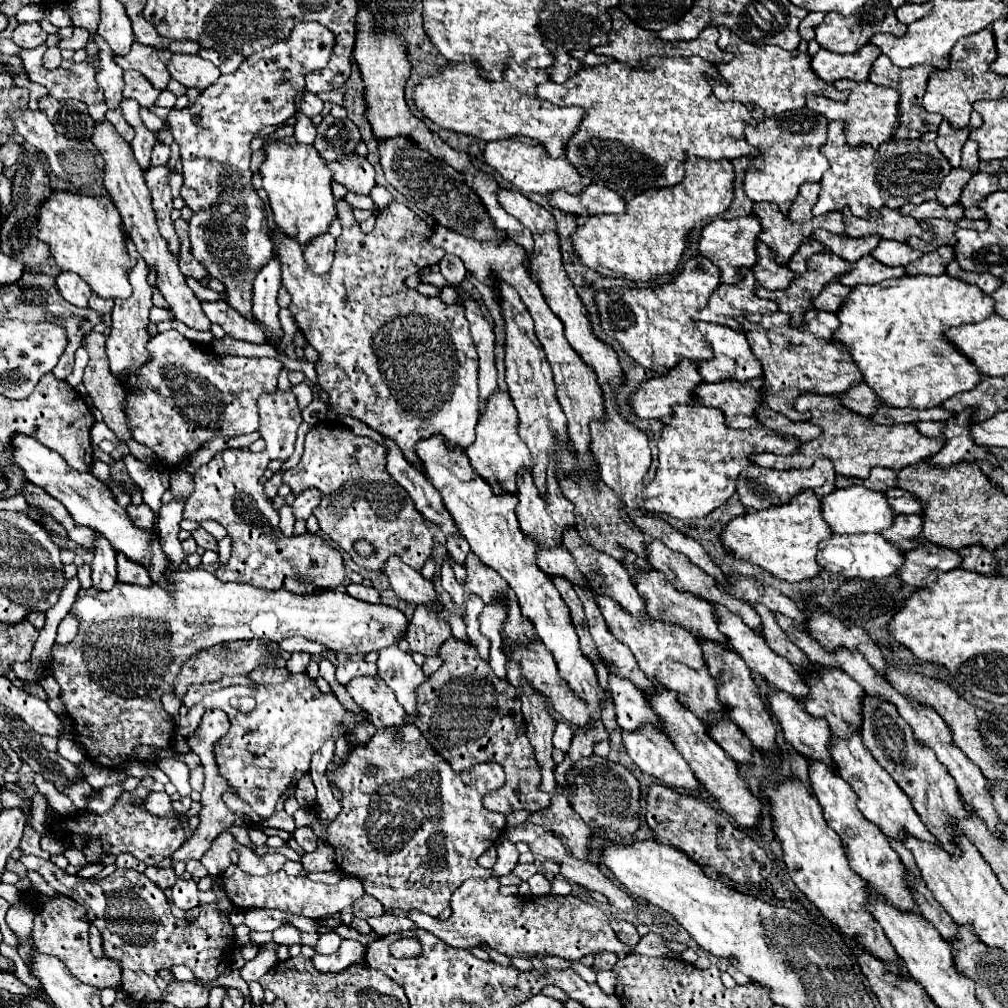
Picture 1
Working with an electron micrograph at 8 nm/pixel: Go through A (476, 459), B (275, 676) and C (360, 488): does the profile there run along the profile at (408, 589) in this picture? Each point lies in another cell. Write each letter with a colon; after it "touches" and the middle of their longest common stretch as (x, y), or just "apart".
A: apart
B: apart
C: touches (401, 559)

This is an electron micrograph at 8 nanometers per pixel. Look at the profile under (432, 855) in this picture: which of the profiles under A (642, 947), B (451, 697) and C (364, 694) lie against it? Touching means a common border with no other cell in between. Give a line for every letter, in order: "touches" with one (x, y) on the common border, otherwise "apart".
A: apart
B: touches (465, 769)
C: touches (392, 728)

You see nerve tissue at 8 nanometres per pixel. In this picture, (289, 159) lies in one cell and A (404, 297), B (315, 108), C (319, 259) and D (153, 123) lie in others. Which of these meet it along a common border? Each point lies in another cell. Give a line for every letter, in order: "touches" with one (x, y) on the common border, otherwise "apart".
A: touches (289, 237)
B: apart
C: touches (313, 238)
D: apart

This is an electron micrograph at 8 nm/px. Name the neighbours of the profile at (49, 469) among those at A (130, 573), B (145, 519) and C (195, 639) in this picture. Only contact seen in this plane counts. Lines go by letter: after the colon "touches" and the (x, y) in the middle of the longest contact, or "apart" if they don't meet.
A: touches (137, 562)
B: touches (135, 523)
C: touches (167, 581)

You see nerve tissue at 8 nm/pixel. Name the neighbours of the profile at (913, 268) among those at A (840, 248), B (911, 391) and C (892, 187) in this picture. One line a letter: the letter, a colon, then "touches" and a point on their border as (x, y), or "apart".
A: apart
B: touches (925, 274)
C: apart

